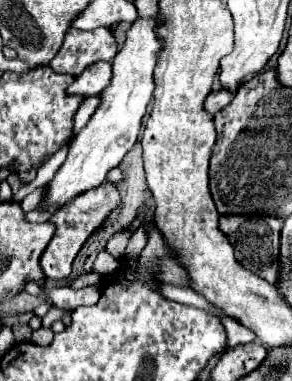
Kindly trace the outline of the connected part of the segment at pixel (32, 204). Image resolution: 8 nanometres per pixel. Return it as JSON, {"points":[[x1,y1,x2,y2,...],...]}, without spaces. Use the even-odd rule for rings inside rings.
{"points":[[39,188,39,190,35,190,33,194,29,194,29,196,19,204,21,210,23,210,23,212,31,212,31,210,35,210,37,204,39,204,39,200,41,200,41,196,43,196,43,192,45,192,45,188]]}

